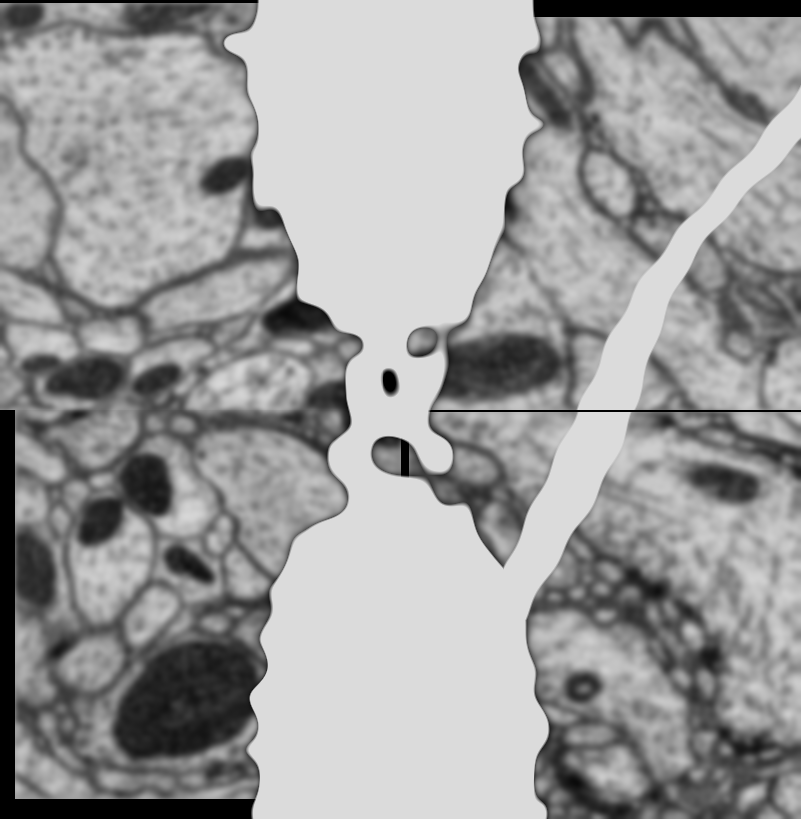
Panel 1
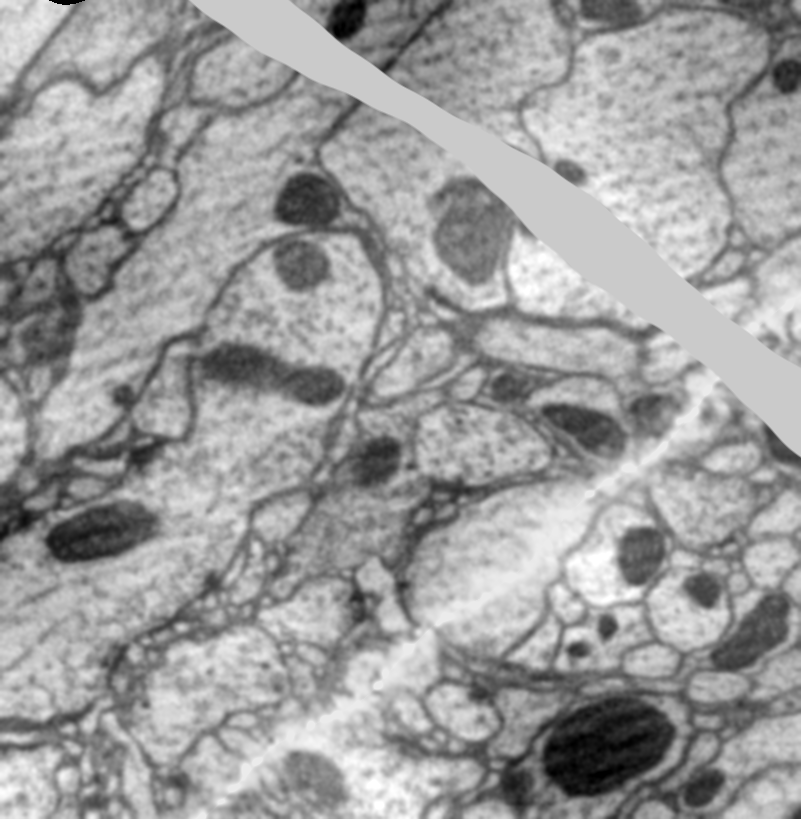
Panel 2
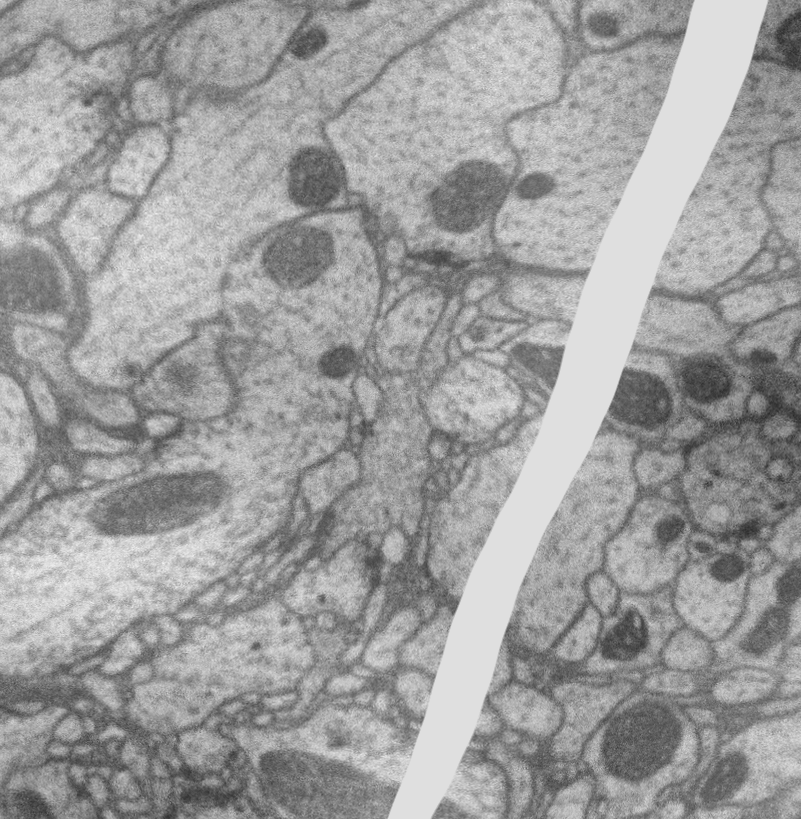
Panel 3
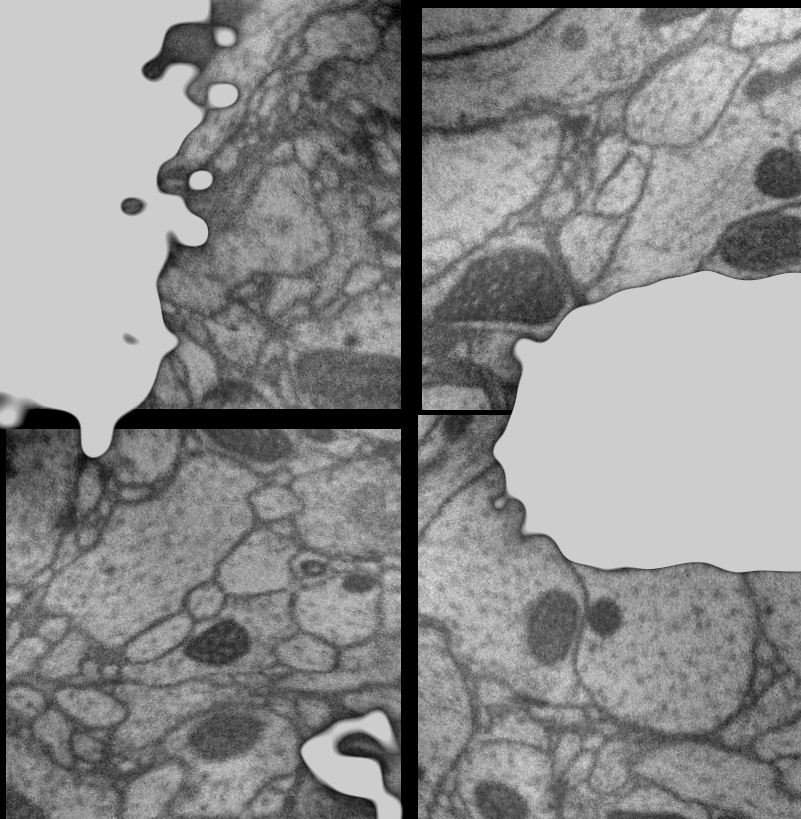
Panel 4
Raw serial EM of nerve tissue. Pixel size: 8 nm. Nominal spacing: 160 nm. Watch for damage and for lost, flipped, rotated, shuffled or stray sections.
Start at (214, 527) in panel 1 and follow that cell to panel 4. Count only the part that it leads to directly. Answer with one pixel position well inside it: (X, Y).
(205, 602)

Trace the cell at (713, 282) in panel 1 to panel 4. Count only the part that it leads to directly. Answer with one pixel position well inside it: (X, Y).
(588, 240)

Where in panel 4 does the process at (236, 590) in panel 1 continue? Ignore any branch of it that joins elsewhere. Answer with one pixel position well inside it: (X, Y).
(166, 636)

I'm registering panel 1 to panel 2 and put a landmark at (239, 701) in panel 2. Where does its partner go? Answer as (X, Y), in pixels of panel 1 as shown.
(560, 697)

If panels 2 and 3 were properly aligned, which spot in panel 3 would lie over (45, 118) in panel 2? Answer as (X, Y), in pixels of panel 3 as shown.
(33, 58)

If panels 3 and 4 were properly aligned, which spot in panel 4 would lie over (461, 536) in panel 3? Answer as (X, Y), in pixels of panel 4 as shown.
(85, 580)

